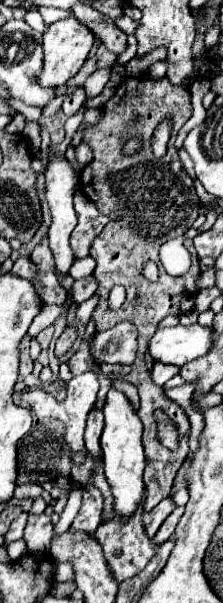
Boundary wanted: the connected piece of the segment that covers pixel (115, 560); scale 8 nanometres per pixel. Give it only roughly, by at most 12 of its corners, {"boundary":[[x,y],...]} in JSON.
{"boundary":[[144,500],[132,516],[94,532],[118,584],[156,554],[144,530]]}

